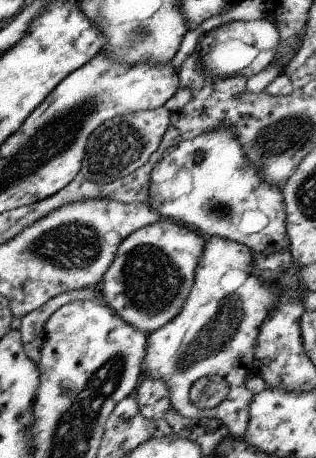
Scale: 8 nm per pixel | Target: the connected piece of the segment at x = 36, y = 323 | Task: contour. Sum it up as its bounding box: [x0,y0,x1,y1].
[20,287,99,363]

